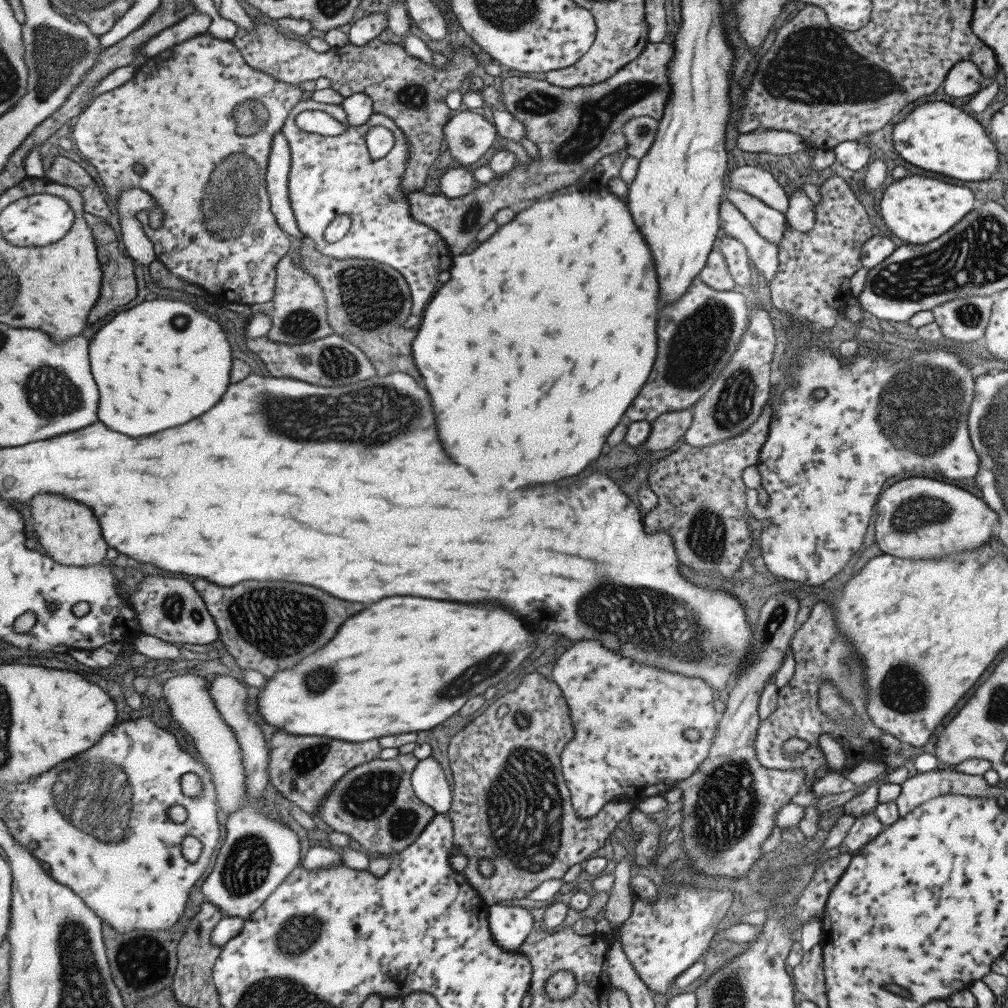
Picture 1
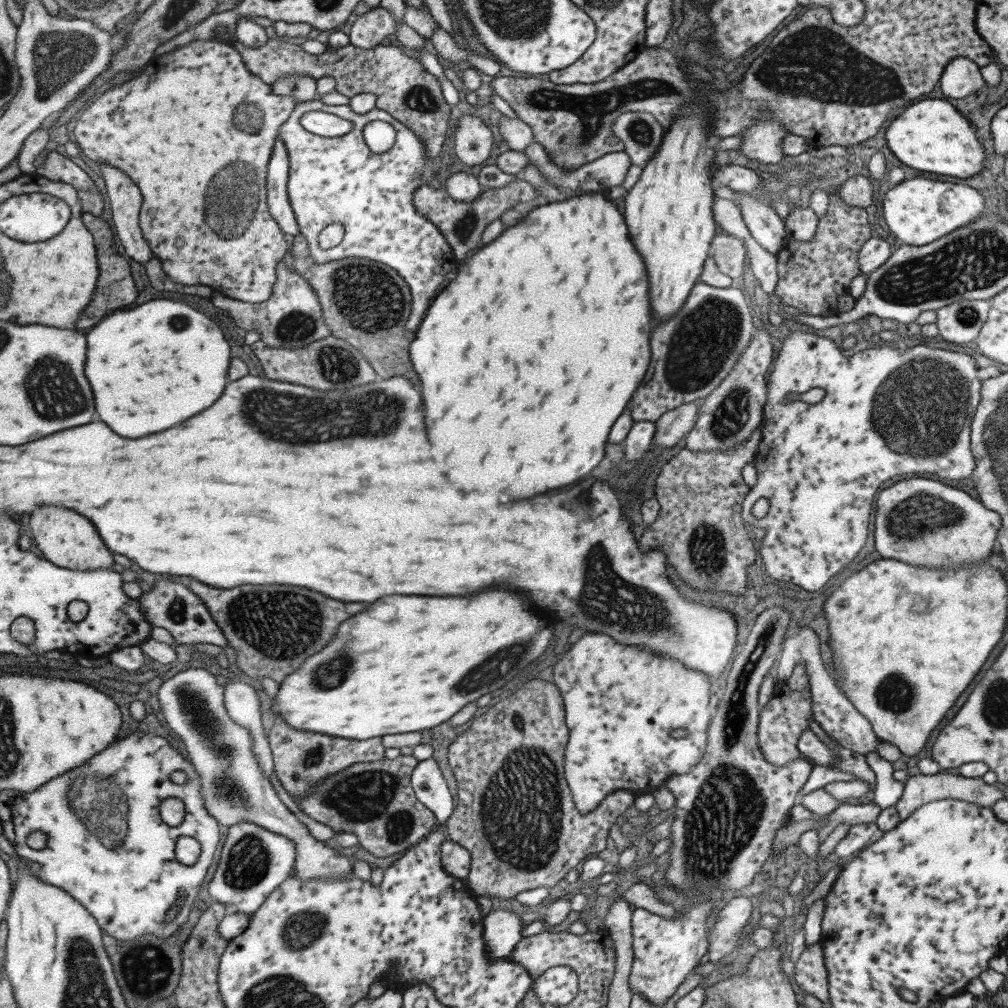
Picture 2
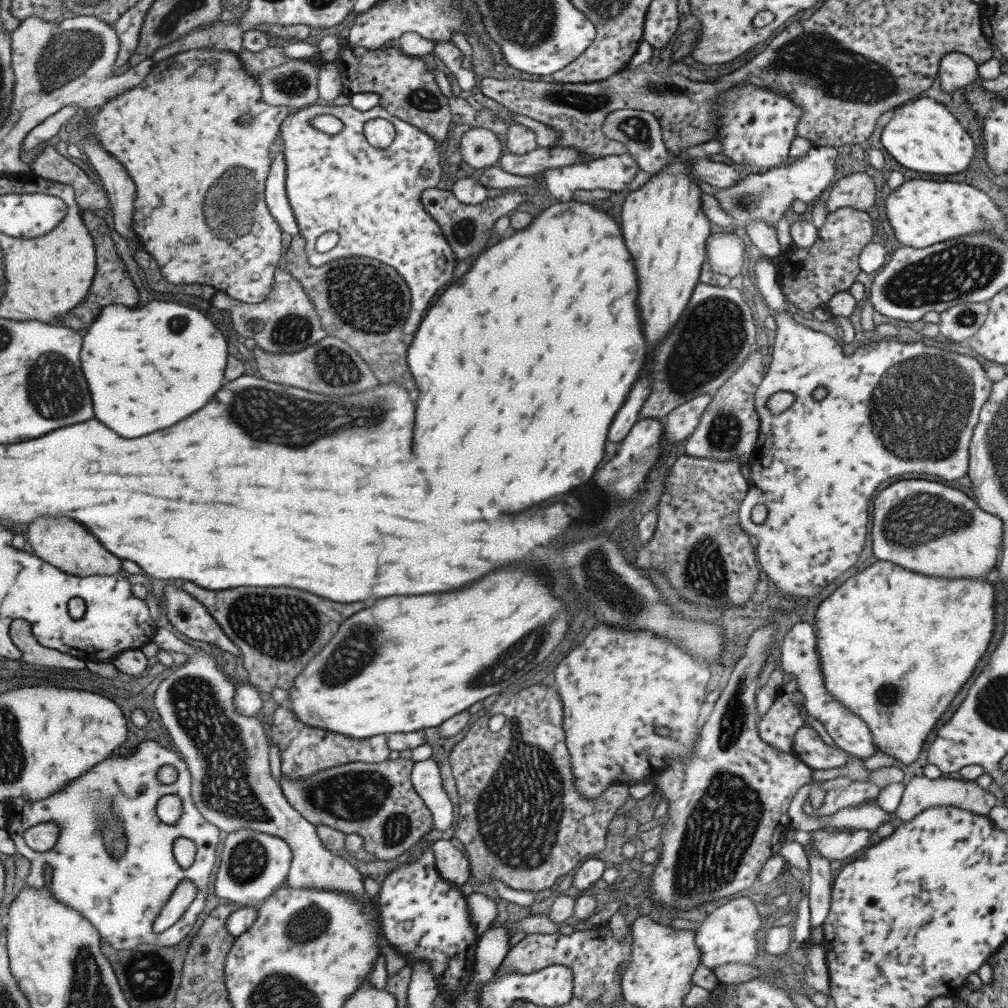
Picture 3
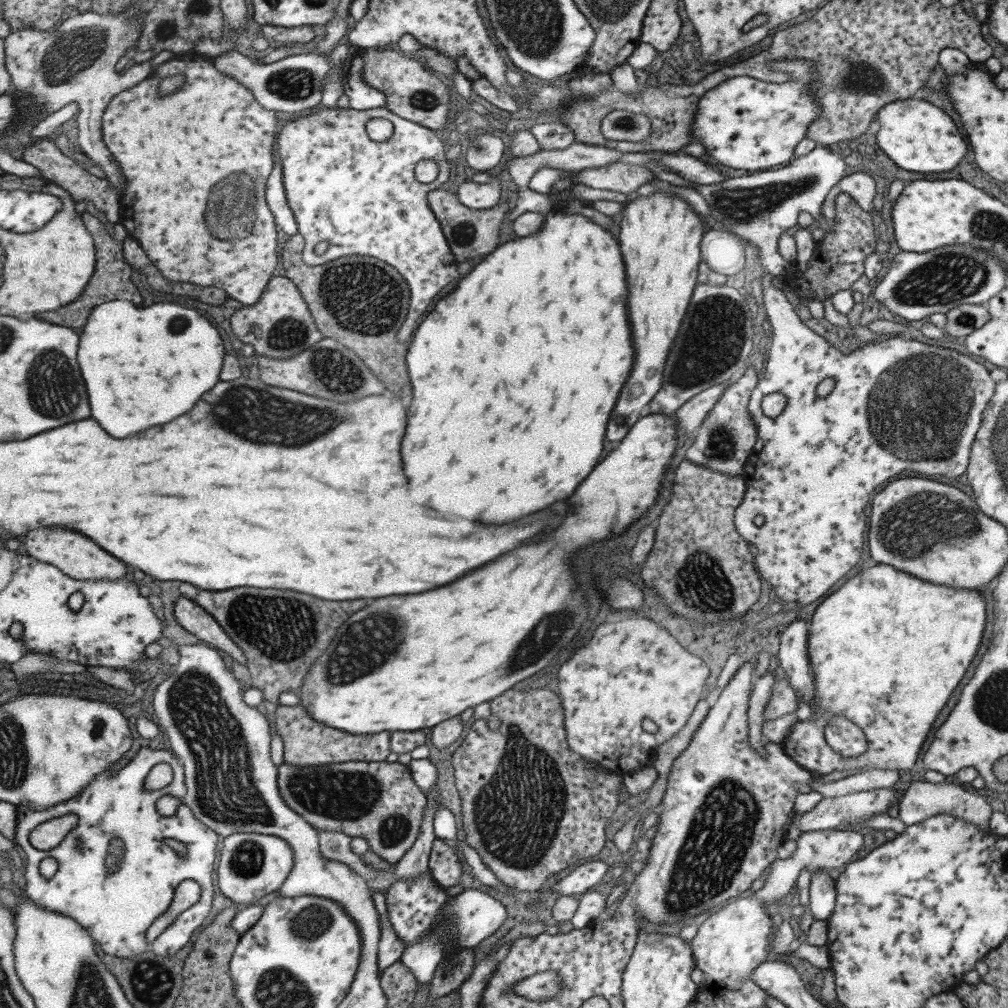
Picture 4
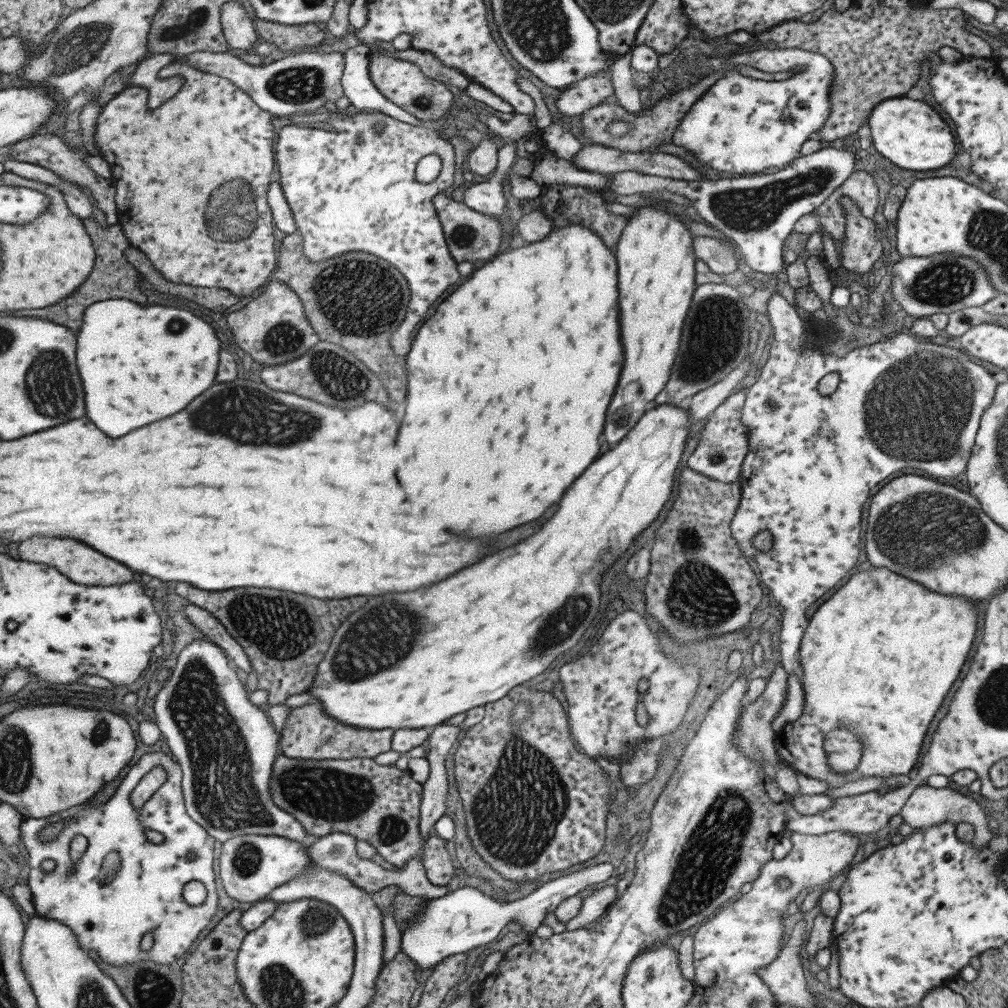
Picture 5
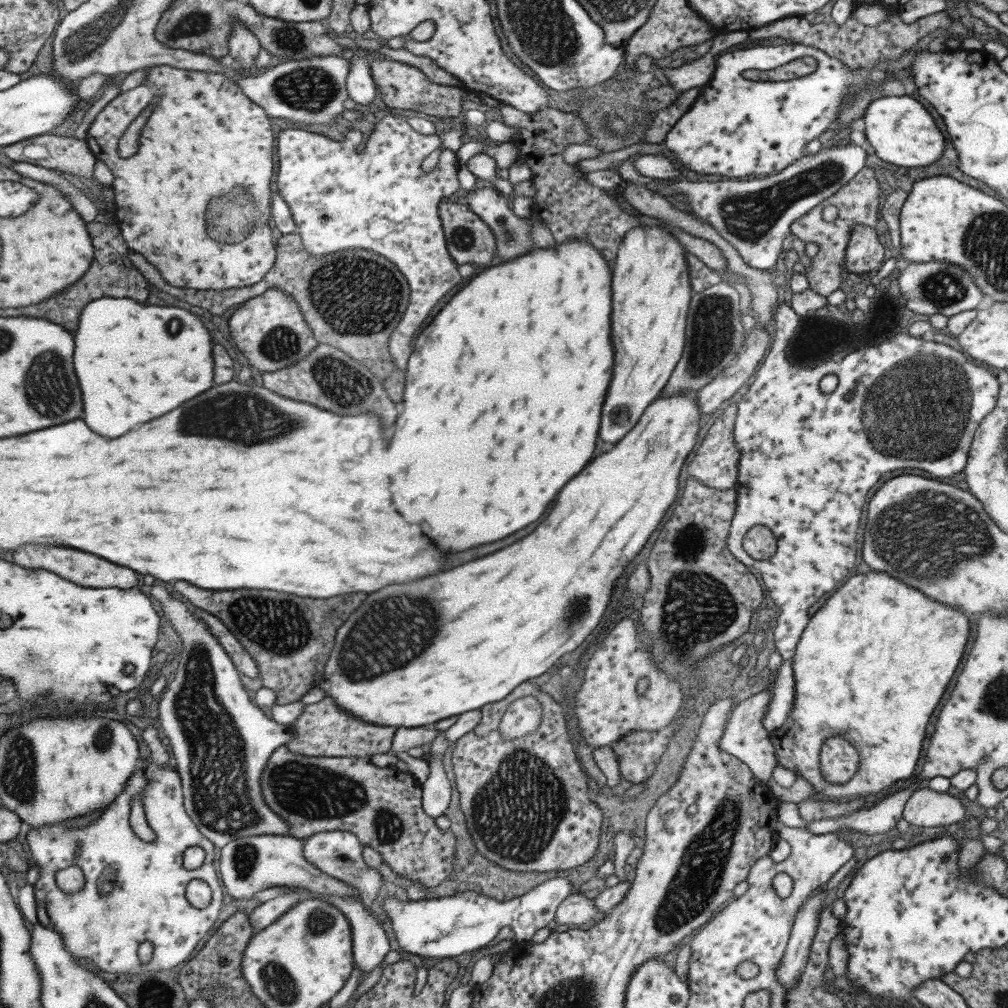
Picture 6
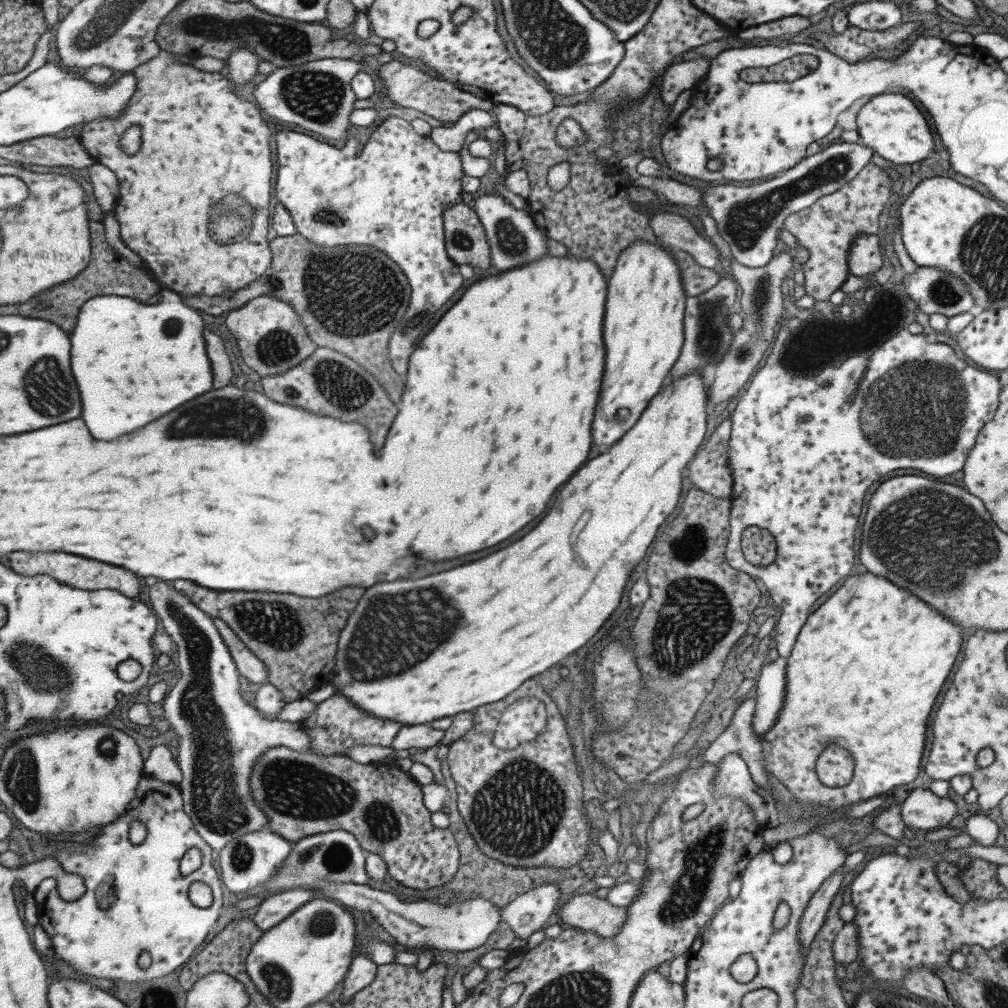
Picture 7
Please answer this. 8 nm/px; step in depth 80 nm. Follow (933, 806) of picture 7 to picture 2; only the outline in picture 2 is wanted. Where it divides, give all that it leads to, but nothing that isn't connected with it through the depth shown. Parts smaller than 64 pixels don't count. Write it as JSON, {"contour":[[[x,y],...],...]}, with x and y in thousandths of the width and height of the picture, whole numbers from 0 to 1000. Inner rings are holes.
{"contour":[[[912,767],[899,772],[897,781],[892,794],[887,798],[888,804],[893,813],[900,812],[911,800],[916,800],[920,796],[934,794],[935,792],[944,792],[945,794],[954,794],[962,796],[969,800],[982,801],[987,798],[991,792],[995,792],[995,786],[987,783],[984,779],[979,779],[971,772],[957,772],[950,768],[930,767],[924,770],[918,770]]]}

